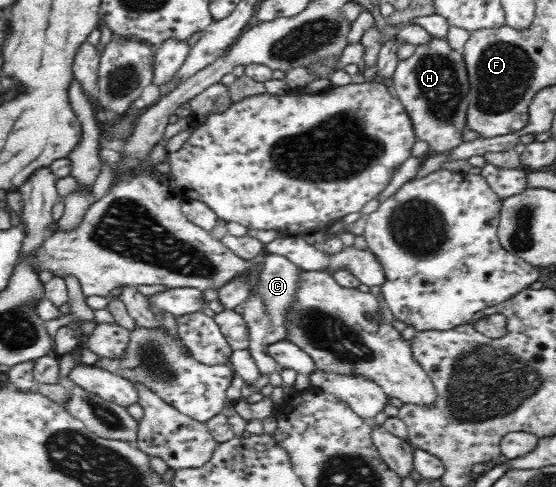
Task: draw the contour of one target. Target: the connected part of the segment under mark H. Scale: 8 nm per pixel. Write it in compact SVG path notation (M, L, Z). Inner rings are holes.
M433 38L428 46L417 46L416 50L409 58L397 60L398 64L393 74L392 91L393 95L404 107L412 128L414 128L414 137L416 141L428 145L428 155L444 154L459 146L464 140L464 132L467 126L467 110L469 100L467 94L469 91L469 80L461 52L453 50L448 40L445 38Z

